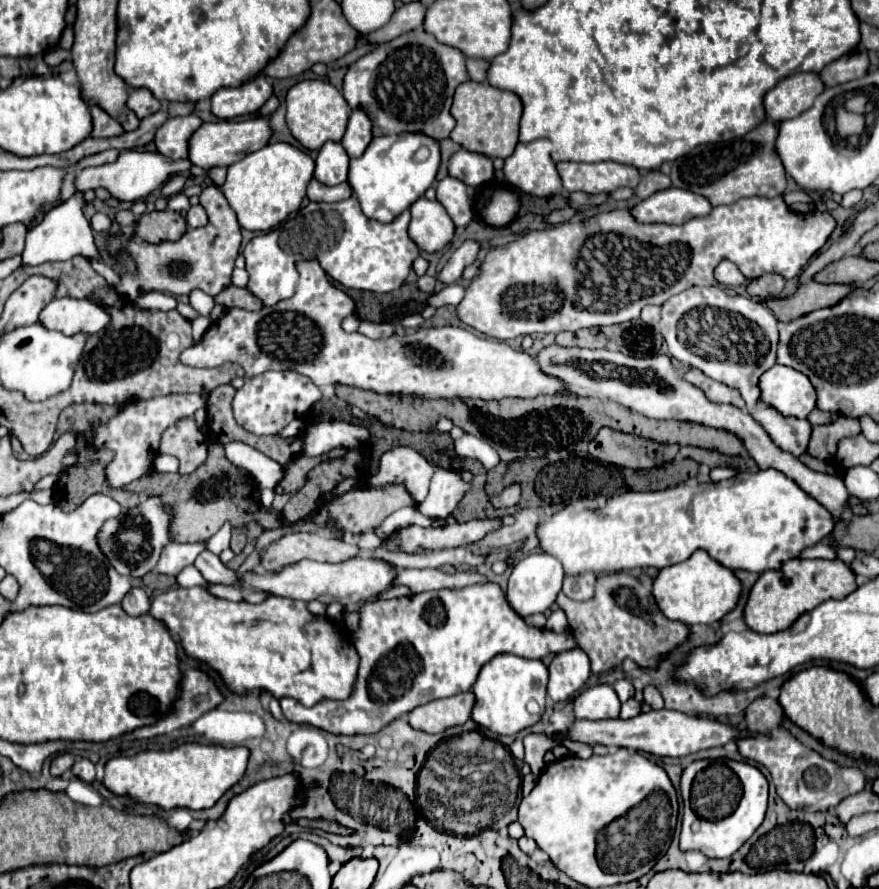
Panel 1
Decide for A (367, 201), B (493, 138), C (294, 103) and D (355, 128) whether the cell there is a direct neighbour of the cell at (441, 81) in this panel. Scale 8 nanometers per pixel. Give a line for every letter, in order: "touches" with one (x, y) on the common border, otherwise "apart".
A: touches (408, 133)
B: touches (451, 105)
C: touches (345, 99)
D: touches (367, 116)

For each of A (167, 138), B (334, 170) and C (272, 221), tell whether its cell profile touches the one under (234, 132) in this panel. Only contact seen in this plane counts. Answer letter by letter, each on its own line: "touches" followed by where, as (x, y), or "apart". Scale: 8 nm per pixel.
A: touches (190, 138)
B: apart
C: touches (247, 154)

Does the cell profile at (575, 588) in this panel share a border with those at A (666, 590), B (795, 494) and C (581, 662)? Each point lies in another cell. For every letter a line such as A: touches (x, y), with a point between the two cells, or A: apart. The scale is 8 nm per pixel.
A: apart
B: touches (581, 573)
C: apart

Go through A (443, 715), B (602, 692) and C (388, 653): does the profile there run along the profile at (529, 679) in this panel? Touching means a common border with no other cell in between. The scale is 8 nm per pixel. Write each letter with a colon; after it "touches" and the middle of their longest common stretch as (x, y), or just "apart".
A: touches (474, 702)
B: apart
C: touches (500, 654)

